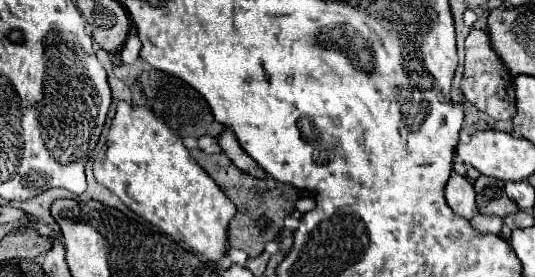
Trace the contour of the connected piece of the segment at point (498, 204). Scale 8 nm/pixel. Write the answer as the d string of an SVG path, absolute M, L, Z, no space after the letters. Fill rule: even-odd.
M480 175L474 183L474 189L476 189L476 203L478 203L480 213L486 213L486 215L492 213L498 217L506 217L508 213L518 211L518 207L504 193L504 181Z

